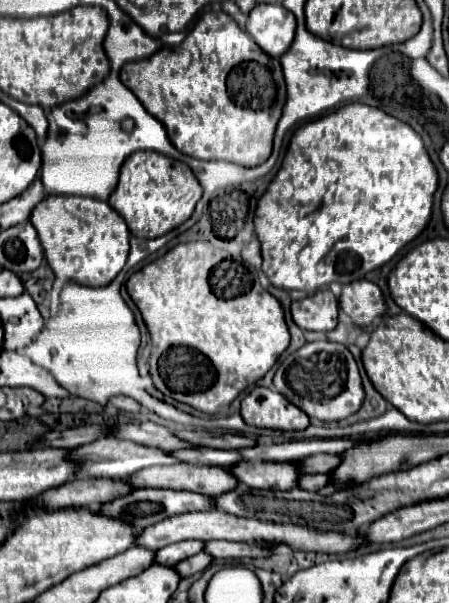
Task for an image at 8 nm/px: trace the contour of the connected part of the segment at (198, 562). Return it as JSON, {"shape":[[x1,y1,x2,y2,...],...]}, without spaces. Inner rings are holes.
{"shape":[[199,552,187,560,181,560,177,566,175,566,175,572,179,572,181,578,187,578,187,576,193,576,197,572,203,572,209,564,211,564,211,556,205,554,205,552]]}

